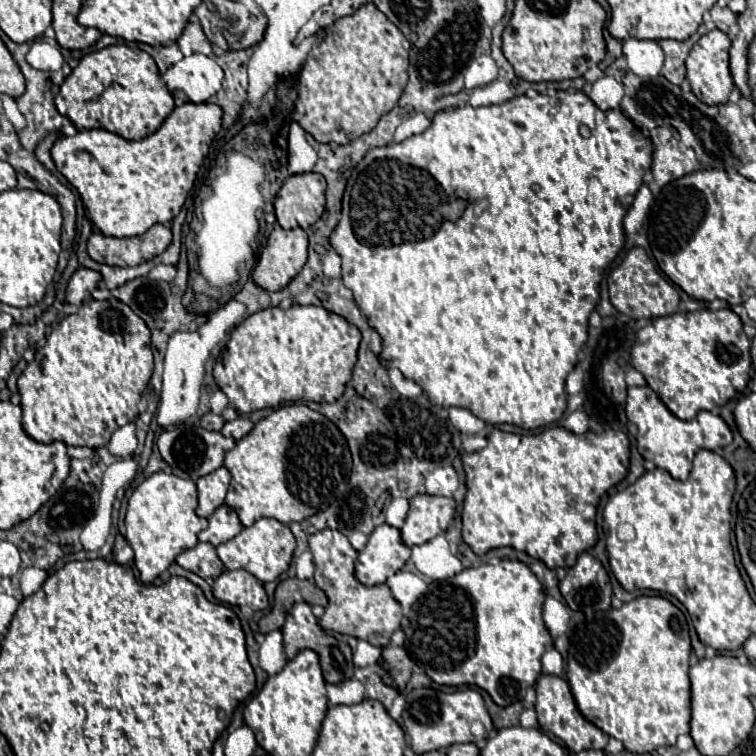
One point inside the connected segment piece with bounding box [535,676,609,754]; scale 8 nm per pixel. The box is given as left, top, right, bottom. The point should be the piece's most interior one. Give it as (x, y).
(557, 712)

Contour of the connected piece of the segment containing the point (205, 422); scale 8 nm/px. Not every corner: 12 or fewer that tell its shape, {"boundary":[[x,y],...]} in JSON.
{"boundary":[[213,412],[201,418],[205,430],[221,430],[225,420]]}

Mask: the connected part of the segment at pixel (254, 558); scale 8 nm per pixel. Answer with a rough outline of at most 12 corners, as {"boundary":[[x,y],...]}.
{"boundary":[[261,518],[217,546],[227,570],[277,580],[293,558],[287,524]]}

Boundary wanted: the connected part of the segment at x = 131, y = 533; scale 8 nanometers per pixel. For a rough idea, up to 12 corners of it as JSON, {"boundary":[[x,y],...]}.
{"boundary":[[155,472],[127,504],[141,582],[197,544],[193,480]]}

